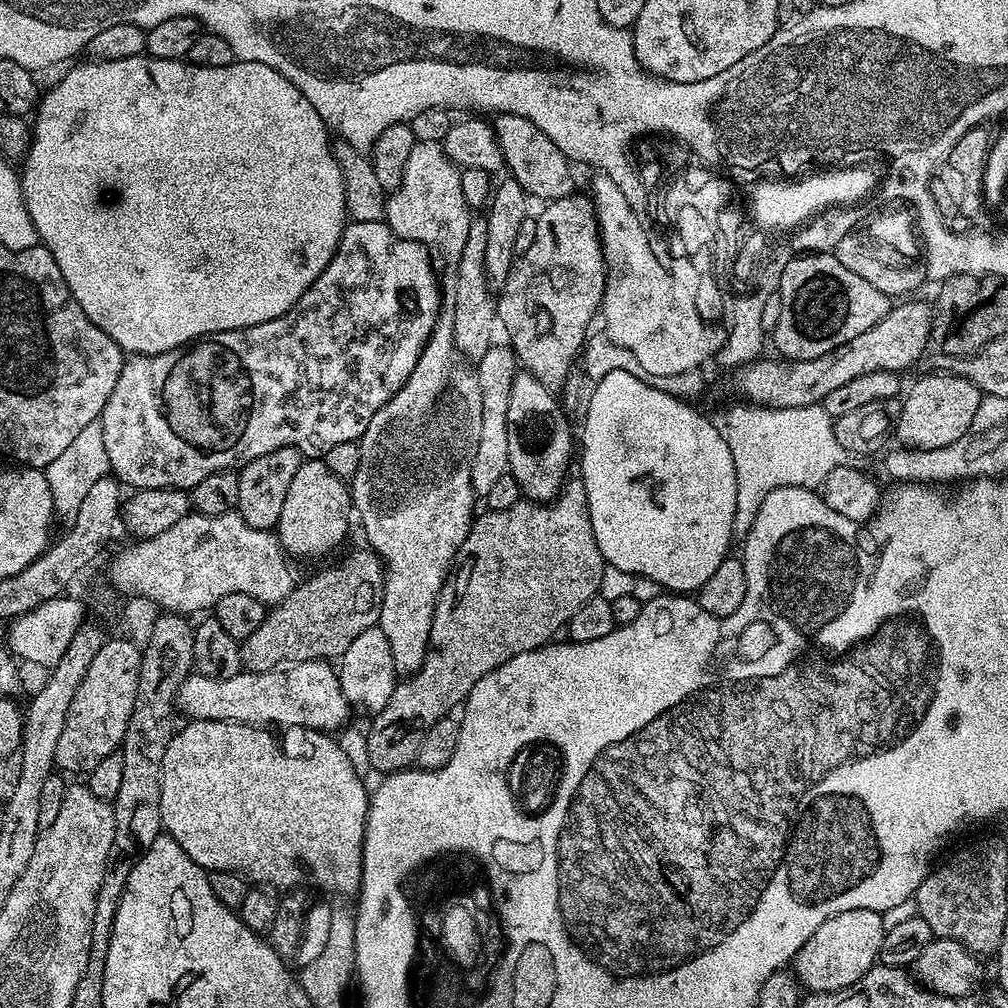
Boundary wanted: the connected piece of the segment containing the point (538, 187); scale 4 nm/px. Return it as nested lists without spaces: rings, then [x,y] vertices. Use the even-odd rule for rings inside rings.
[[[509,112],[499,113],[491,121],[493,131],[496,132],[496,142],[501,148],[504,168],[510,173],[511,179],[517,180],[524,187],[529,197],[540,199],[540,202],[551,202],[563,196],[573,195],[572,172],[568,169],[569,157],[565,156],[558,146],[530,118],[522,118],[518,114]]]

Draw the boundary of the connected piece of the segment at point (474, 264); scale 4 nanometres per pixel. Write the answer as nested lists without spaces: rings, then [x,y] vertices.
[[[473,219],[470,234],[466,234],[466,242],[458,250],[460,261],[456,264],[456,277],[452,280],[452,321],[454,322],[454,342],[469,361],[479,362],[494,347],[492,327],[497,327],[496,300],[494,289],[486,278],[486,219]]]

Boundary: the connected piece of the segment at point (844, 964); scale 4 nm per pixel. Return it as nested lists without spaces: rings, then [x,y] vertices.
[[[846,910],[831,916],[798,950],[794,961],[796,979],[808,992],[842,990],[862,978],[877,963],[884,944],[884,924],[874,910]]]

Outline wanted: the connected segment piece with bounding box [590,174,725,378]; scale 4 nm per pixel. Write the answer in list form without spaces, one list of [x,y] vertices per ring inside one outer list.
[[[596,174],[593,178],[590,199],[596,206],[604,259],[611,268],[602,301],[602,320],[604,316],[608,339],[630,350],[642,362],[642,370],[652,378],[691,372],[704,366],[700,364],[717,355],[725,336],[715,323],[704,320],[697,308],[697,297],[688,293],[654,256],[649,233],[644,233],[637,209],[607,174]]]

